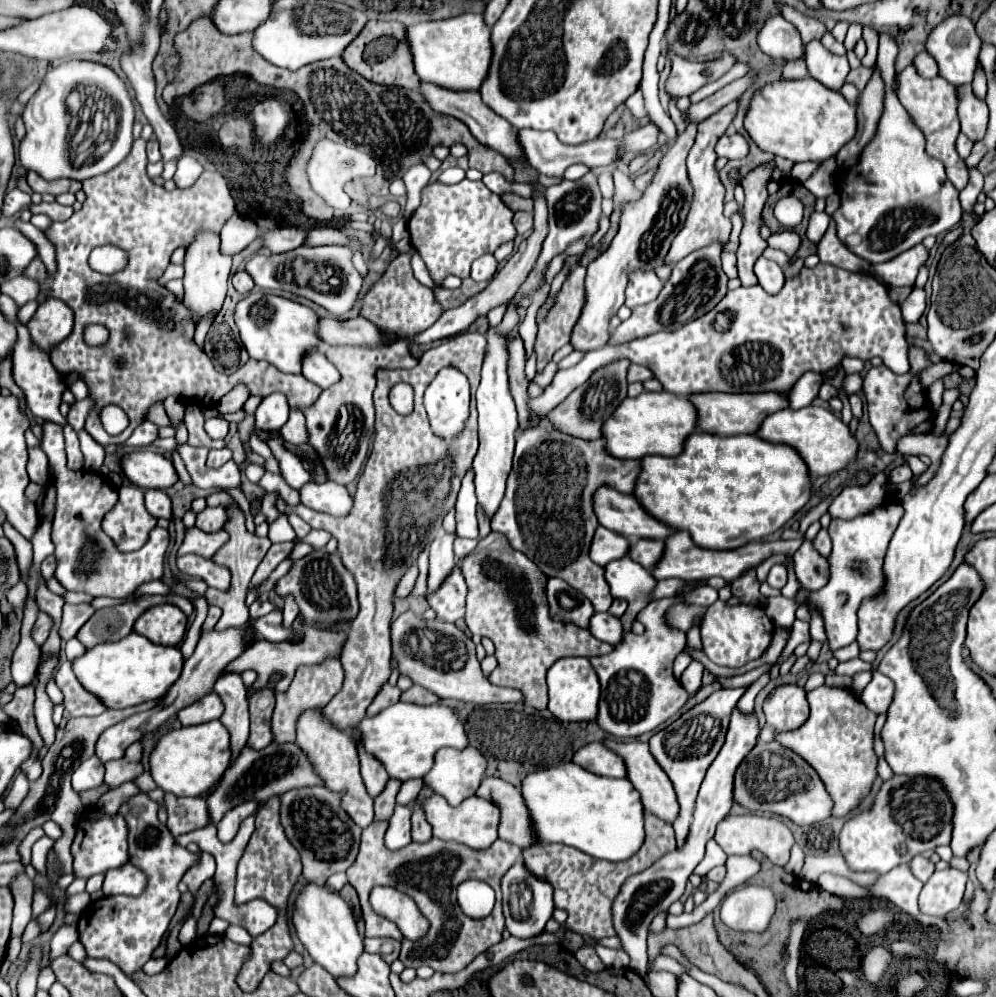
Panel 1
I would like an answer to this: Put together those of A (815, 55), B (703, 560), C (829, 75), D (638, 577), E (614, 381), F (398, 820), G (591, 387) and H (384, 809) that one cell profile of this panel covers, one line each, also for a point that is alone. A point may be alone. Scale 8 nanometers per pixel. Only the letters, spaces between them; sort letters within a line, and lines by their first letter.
A C
B
D
E G
F
H

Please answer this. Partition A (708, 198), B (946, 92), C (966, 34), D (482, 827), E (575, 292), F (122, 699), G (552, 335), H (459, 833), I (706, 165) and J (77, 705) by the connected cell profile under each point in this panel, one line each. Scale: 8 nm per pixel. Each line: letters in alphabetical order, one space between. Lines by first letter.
A I
B
C
D H
E G
F
J

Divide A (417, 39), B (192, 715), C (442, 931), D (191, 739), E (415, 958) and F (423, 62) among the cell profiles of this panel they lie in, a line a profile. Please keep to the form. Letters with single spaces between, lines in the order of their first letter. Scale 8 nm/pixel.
A F
B
C E
D

